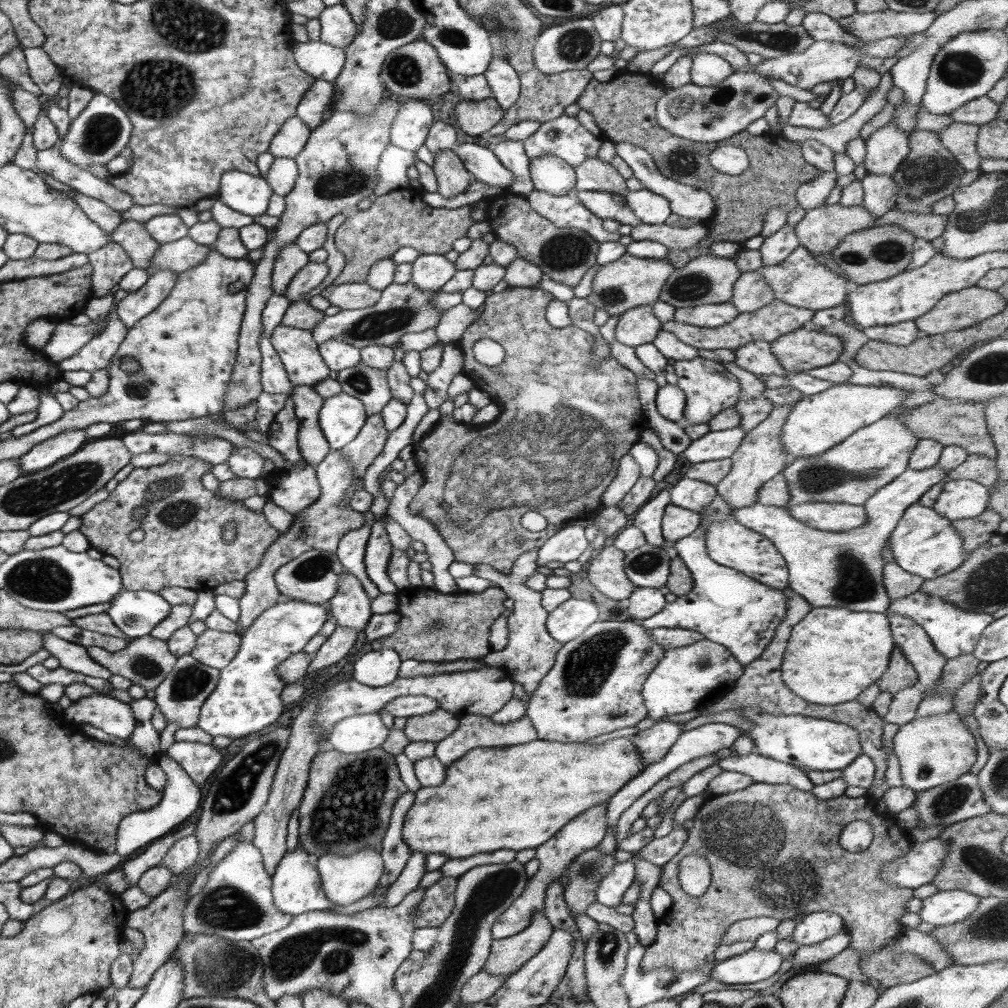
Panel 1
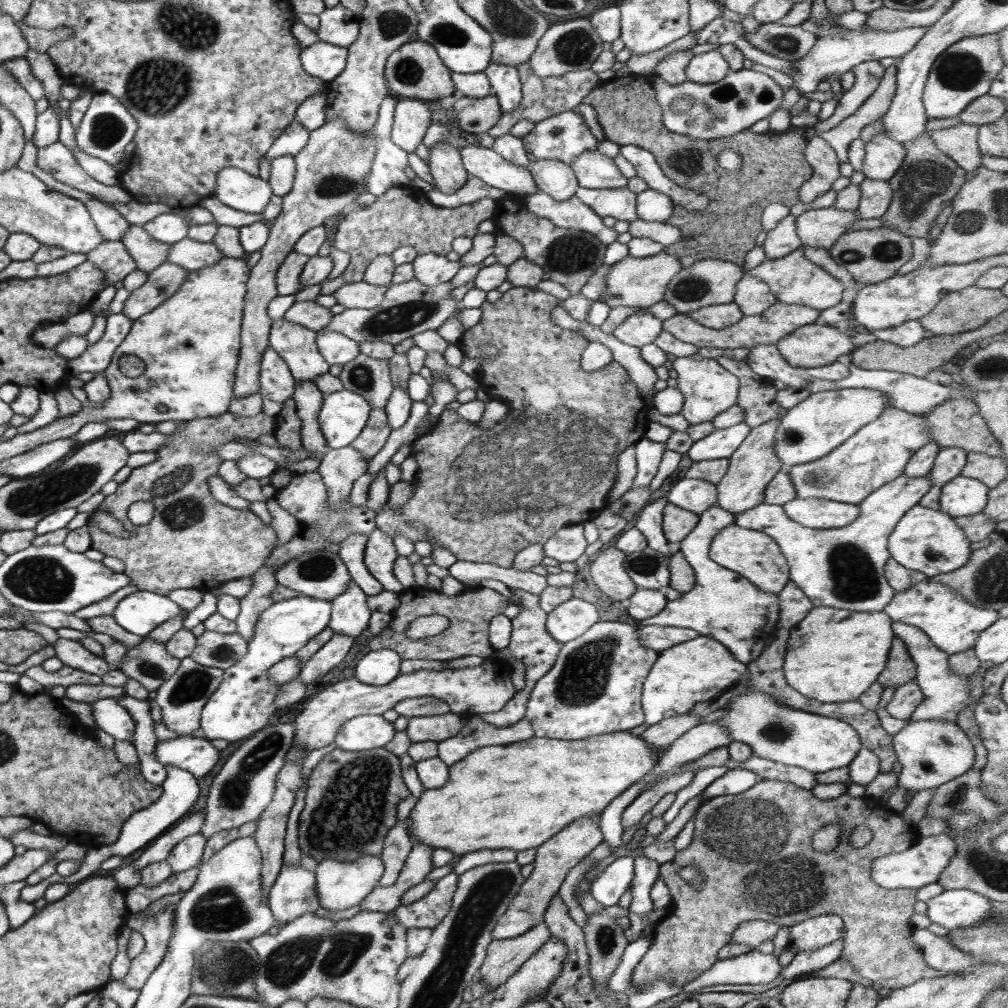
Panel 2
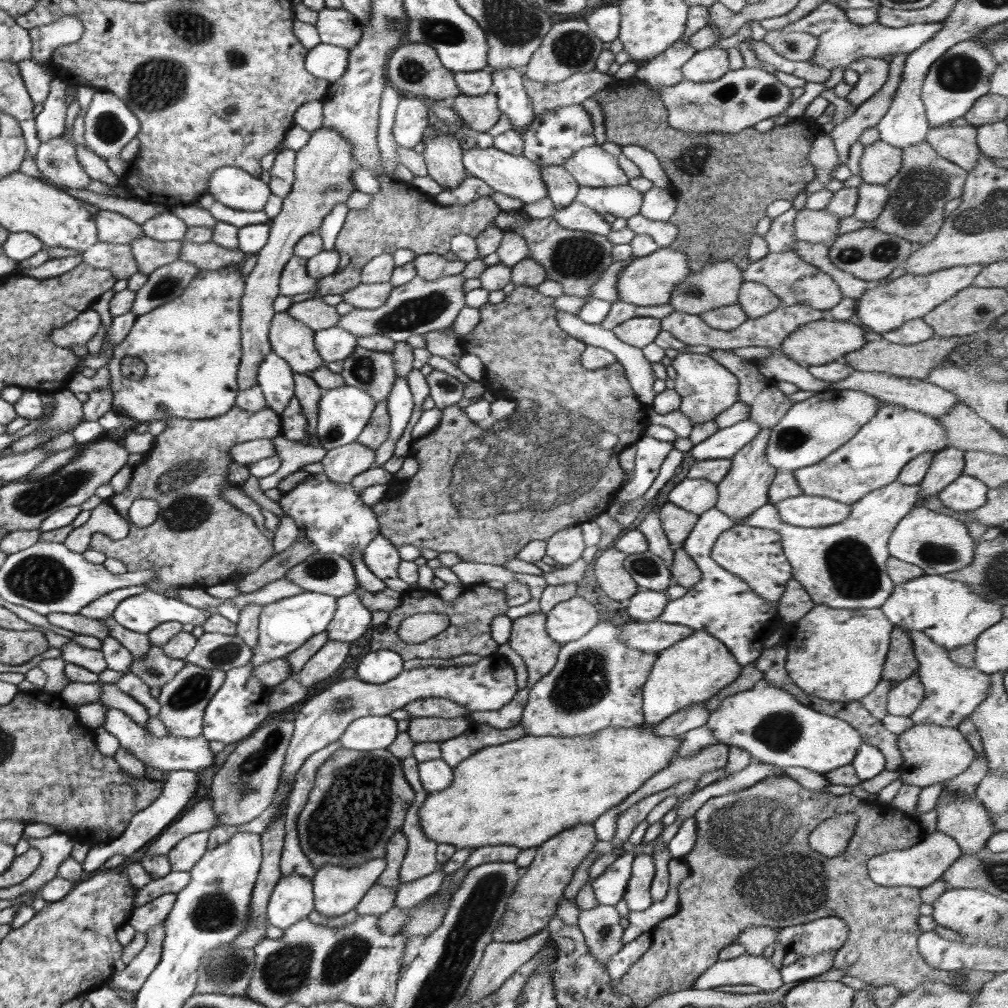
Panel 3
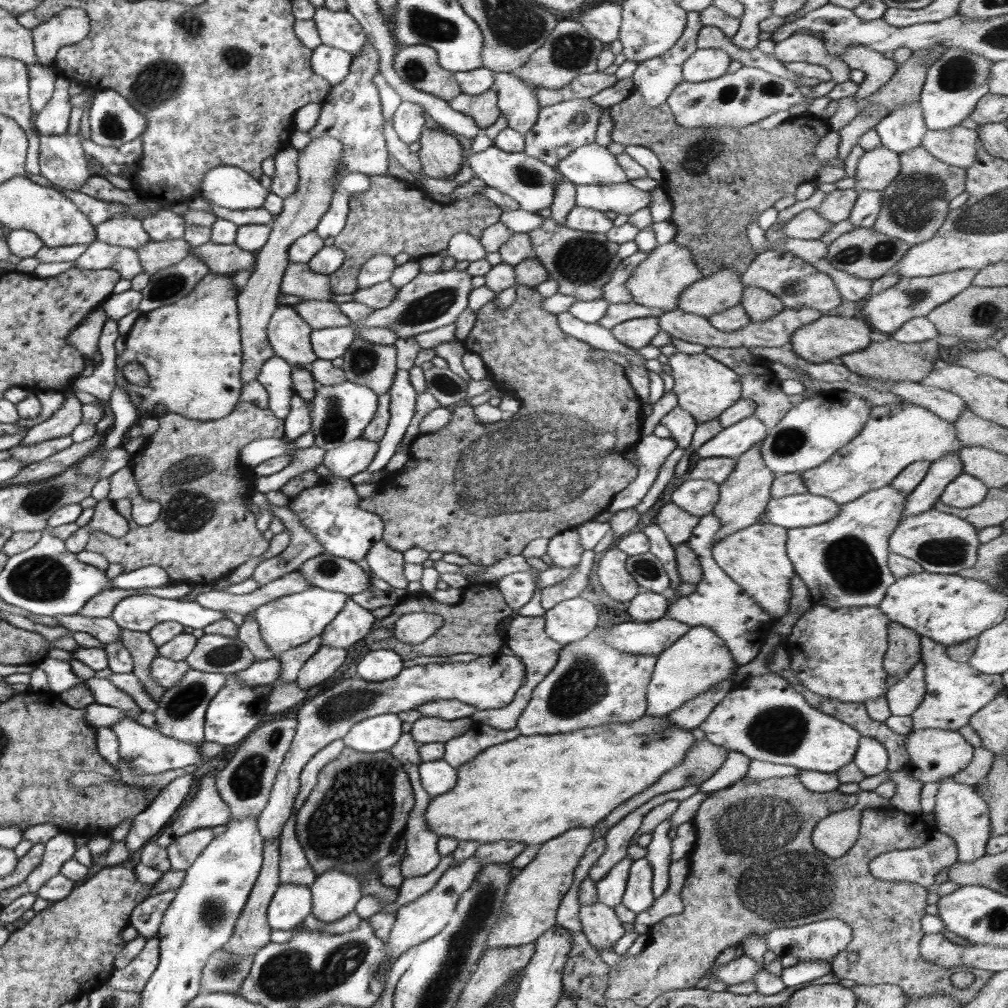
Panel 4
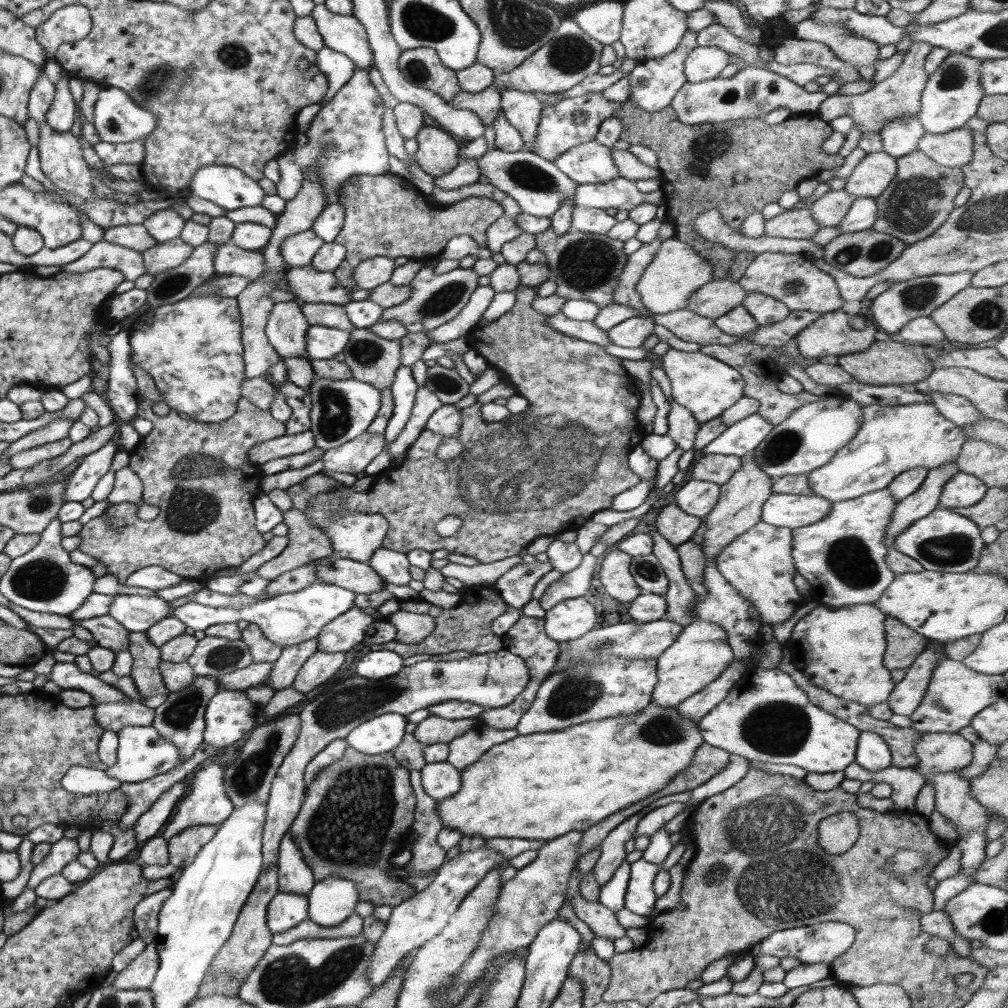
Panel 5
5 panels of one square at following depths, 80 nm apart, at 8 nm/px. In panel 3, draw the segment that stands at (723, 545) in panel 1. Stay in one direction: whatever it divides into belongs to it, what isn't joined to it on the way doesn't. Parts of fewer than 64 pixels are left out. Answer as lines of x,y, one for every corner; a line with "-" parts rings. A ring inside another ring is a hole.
734,526
716,539
711,557
728,572
741,578
762,600
778,608
782,593
791,576
792,567
784,554
781,536
775,530
755,526

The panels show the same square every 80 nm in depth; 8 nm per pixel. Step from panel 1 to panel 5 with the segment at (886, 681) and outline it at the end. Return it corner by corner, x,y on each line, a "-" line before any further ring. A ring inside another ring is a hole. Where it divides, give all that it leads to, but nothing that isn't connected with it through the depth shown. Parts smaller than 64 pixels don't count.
893,617
884,620
887,648
883,666
888,670
908,669
929,646
930,639
922,637

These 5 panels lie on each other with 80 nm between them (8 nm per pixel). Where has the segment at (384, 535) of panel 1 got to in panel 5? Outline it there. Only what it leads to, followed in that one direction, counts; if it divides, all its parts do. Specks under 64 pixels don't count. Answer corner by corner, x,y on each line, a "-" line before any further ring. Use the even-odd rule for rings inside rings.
380,547
374,551
368,563
386,583
408,586
413,579
409,573
411,564
403,552

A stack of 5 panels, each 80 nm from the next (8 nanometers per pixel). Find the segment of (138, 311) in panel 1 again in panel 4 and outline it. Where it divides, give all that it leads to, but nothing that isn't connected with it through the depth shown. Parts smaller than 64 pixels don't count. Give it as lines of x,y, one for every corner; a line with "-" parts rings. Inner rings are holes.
194,255
162,268
150,277
149,283
141,290
142,300
137,309
145,314
169,302
175,303
210,273
210,267

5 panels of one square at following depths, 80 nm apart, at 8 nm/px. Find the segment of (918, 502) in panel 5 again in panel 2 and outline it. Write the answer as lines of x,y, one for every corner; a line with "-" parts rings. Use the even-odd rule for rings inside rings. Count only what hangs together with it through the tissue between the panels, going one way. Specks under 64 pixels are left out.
941,447
928,476
931,486
940,487
956,478
967,461
967,451
958,447

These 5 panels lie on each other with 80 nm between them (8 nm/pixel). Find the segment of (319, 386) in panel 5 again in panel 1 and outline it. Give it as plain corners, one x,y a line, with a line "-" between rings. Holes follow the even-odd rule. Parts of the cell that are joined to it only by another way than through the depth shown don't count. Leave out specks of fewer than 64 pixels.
342,391
324,399
319,411
319,425
332,450
340,450
352,442
367,419
364,404

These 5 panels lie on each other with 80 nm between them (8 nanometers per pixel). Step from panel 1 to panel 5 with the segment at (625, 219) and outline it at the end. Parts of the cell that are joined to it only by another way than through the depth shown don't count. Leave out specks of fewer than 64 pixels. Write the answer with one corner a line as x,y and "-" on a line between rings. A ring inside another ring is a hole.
620,176
606,183
580,184
576,190
577,207
630,211
646,202
658,205
660,197
639,192
634,182

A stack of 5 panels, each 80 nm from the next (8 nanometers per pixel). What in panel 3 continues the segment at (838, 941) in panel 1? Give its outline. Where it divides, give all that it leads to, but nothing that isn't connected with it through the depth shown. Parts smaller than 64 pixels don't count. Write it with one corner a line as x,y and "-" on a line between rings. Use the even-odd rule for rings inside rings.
826,951
799,957
794,963
779,970
783,982
798,985
804,981
817,979
833,968
834,955
834,951

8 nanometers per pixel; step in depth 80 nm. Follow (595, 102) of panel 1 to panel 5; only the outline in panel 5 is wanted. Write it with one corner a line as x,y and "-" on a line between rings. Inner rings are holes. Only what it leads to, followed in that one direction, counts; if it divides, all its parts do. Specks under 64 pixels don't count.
624,103
615,112
615,118
624,124
619,140
646,146
656,154
662,184
659,197
669,208
668,220
675,226
674,238
692,246
698,255
710,261
714,280
740,280
755,256
712,243
693,231
700,214
717,208
727,225
741,232
741,224
748,216
776,203
784,191
797,189
804,179
822,170
834,170
845,162
838,154
824,153
822,146
833,130
820,118
798,115
780,124
766,124
762,117
756,117
696,126
678,121
671,105
648,112
632,103
-
736,173
744,173
748,181
736,187

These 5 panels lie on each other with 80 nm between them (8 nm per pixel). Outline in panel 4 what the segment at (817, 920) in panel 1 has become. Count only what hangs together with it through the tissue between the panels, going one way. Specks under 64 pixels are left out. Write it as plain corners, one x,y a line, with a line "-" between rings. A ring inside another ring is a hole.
827,918
818,922
811,922
802,926
780,927
766,933
767,950
782,958
786,954
796,956
800,961
827,960
832,962
833,958
841,953
853,939
853,930
848,923
839,918

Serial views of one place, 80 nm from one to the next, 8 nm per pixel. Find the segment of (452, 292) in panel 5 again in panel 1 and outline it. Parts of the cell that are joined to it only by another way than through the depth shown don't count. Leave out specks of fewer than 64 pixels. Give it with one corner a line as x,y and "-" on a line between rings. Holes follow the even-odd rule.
412,281
402,285
392,283
381,291
381,297
374,306
356,310
341,310
332,316
324,315
324,318
316,323
311,333
318,344
335,338
359,349
371,344
392,346
401,339
403,334
422,332
434,328
438,324
445,311
431,304
431,298
438,291
441,291
441,288
439,290
422,290

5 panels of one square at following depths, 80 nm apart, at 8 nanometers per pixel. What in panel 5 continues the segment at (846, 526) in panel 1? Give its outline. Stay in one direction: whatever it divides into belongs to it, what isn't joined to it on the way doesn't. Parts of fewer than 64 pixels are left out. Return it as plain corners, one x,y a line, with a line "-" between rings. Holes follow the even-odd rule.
773,492
762,505
762,522
797,529
822,520
832,503
818,495

